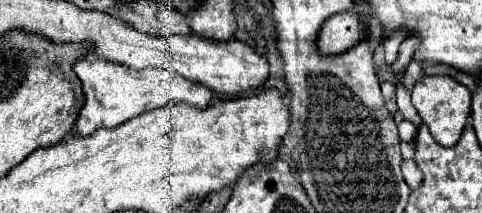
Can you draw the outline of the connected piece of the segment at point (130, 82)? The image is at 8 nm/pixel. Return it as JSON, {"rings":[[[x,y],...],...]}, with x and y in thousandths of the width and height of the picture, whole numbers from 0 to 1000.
{"rings":[[[214,272],[164,282],[151,310],[151,329],[172,385],[172,432],[176,432],[176,498],[156,582],[164,638],[185,638],[201,601],[243,601],[247,582],[317,507],[338,507],[371,479],[384,479],[405,507],[429,507],[438,479],[438,423],[429,404],[392,385],[371,347],[346,329],[326,329],[326,319],[276,329],[268,310],[222,291]]]}

